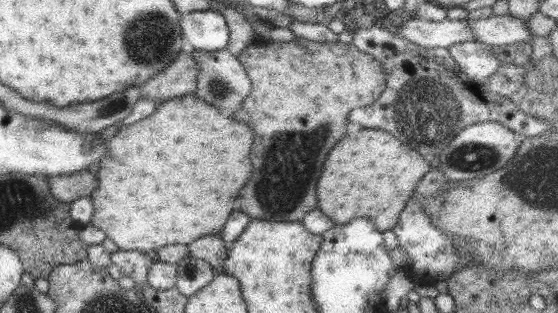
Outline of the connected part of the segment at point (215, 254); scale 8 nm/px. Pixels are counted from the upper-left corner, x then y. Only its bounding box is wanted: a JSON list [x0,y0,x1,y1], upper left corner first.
[186,234,227,274]

